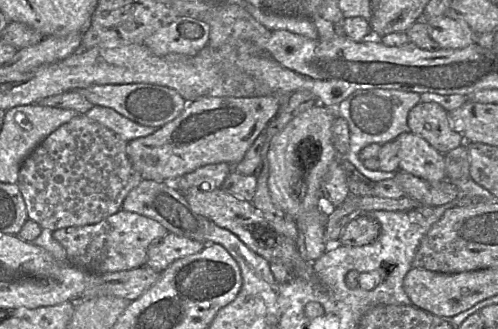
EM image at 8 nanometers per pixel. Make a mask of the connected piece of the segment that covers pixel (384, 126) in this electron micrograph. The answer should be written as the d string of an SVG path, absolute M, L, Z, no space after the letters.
M364 89L357 90L343 100L337 107L336 115L344 118L349 126L349 150L344 158L363 173L369 169L360 158L360 152L370 144L384 145L394 141L399 135L410 132L408 115L420 100L420 94L393 89Z

